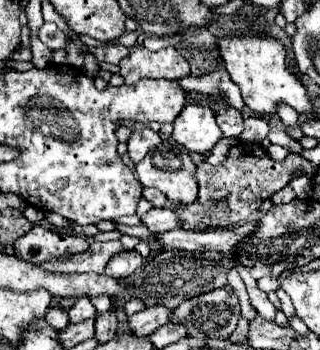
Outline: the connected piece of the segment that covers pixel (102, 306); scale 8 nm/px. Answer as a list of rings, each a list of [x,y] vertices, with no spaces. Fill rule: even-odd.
[[[101,294],[101,296],[93,296],[93,298],[89,298],[89,300],[91,300],[91,304],[97,308],[97,312],[107,312],[107,310],[115,308],[113,300],[111,300],[109,296],[105,296],[105,294]]]

